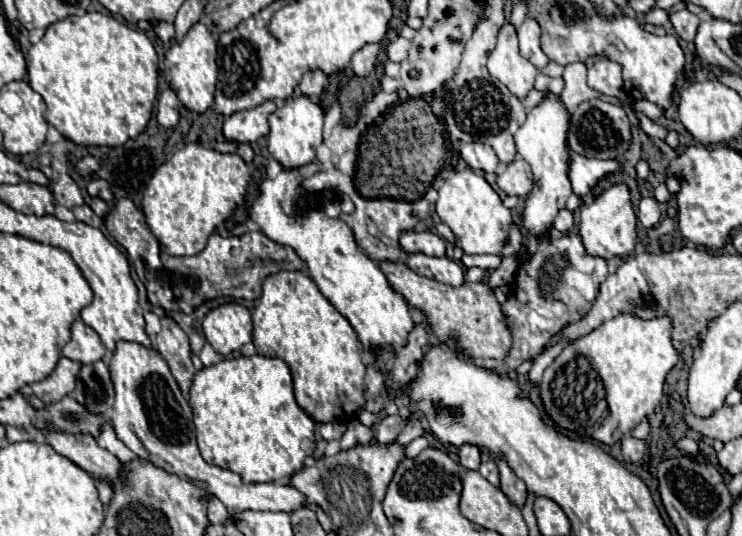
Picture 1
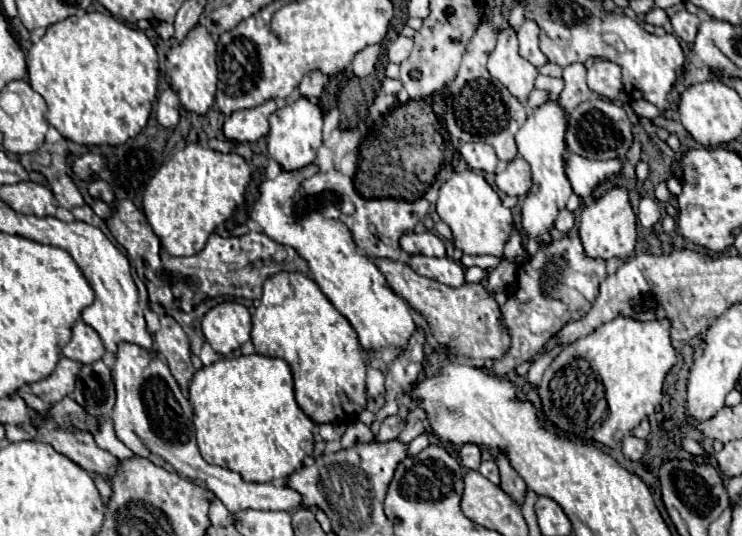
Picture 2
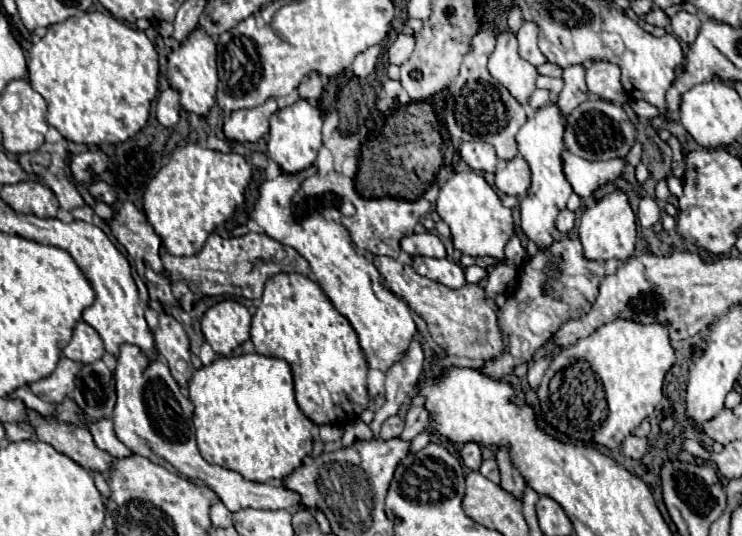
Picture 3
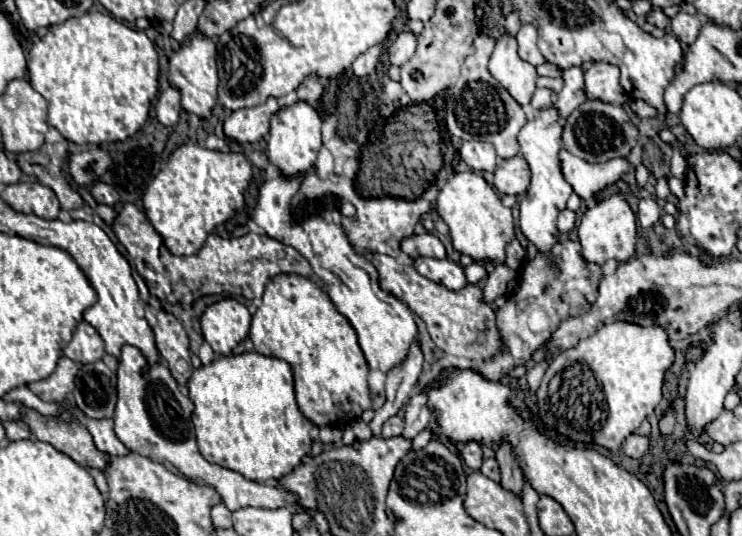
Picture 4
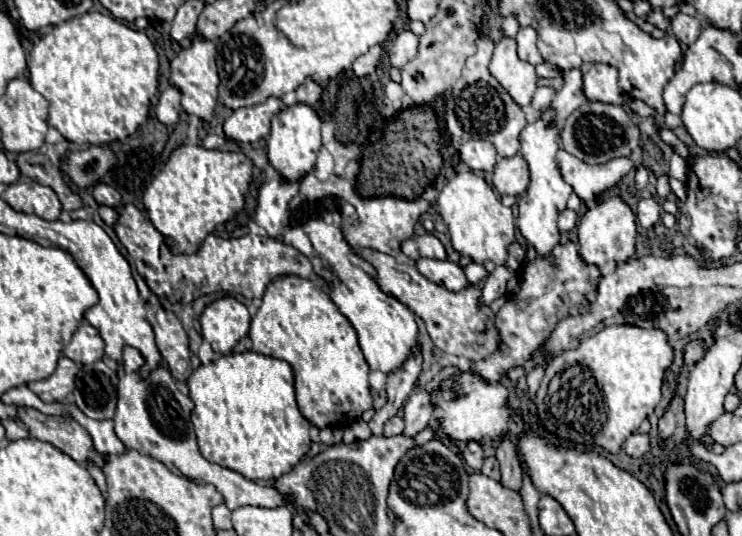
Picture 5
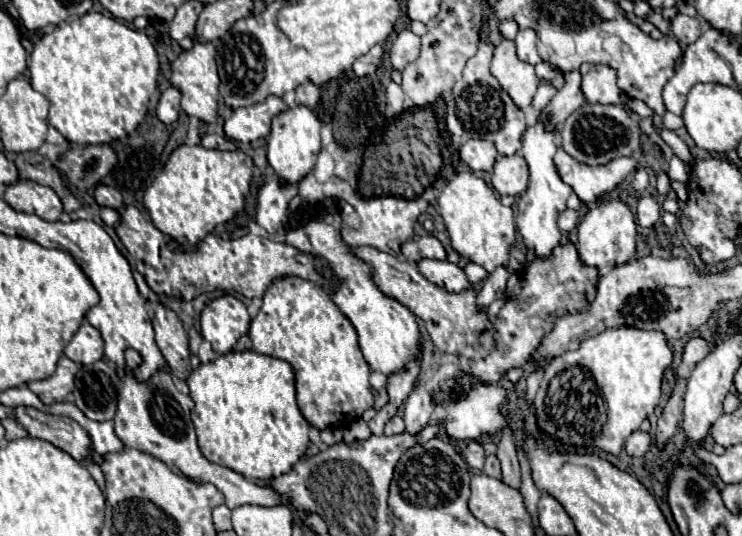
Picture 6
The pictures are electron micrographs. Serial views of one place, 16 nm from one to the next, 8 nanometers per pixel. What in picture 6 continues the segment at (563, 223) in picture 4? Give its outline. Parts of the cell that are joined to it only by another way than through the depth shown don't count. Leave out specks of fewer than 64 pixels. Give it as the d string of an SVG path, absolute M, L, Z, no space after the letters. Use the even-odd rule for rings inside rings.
M564 210L560 214L560 220L558 220L560 230L562 232L572 232L574 226L576 226L576 222L578 222L578 218L580 218L580 212L578 210Z

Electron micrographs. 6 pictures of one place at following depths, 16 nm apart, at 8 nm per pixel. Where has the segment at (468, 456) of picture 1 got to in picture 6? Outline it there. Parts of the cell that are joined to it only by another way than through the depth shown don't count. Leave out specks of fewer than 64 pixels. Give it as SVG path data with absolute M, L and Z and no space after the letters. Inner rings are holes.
M468 442L468 446L464 448L464 452L462 452L462 456L466 458L466 462L472 466L472 468L482 468L484 466L484 458L486 458L486 454L484 454L484 448L482 448L482 444L480 442Z

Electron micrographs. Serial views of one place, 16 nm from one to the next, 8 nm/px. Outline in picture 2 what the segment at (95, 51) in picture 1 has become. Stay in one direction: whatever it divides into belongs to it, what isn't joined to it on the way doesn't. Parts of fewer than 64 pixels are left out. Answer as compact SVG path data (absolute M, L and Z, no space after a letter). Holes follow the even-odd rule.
M86 12L84 16L70 16L68 20L64 22L56 22L52 26L48 26L44 38L34 44L30 50L28 50L28 80L30 80L30 86L46 100L48 104L48 112L46 112L46 120L50 126L54 126L66 140L72 140L76 144L86 144L86 146L102 146L102 144L124 144L128 138L134 138L148 122L150 118L150 110L152 110L152 102L156 98L156 92L158 92L158 54L152 46L152 42L148 40L148 36L142 32L142 30L136 30L136 28L130 28L126 26L124 22L116 20L114 16L108 16L108 14L100 14L100 12Z

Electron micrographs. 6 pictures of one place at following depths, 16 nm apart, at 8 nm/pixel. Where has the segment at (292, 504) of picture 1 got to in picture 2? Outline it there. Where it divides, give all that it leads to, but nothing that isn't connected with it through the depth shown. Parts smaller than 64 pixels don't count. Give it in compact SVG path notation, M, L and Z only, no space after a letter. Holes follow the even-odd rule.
M120 344L112 378L116 384L116 404L112 412L114 432L134 454L168 468L168 472L176 472L178 476L194 480L194 484L206 486L232 514L244 508L292 512L302 506L302 496L288 486L246 482L238 472L208 464L200 456L192 424L192 404L182 396L178 382L158 354L150 354L136 344Z

